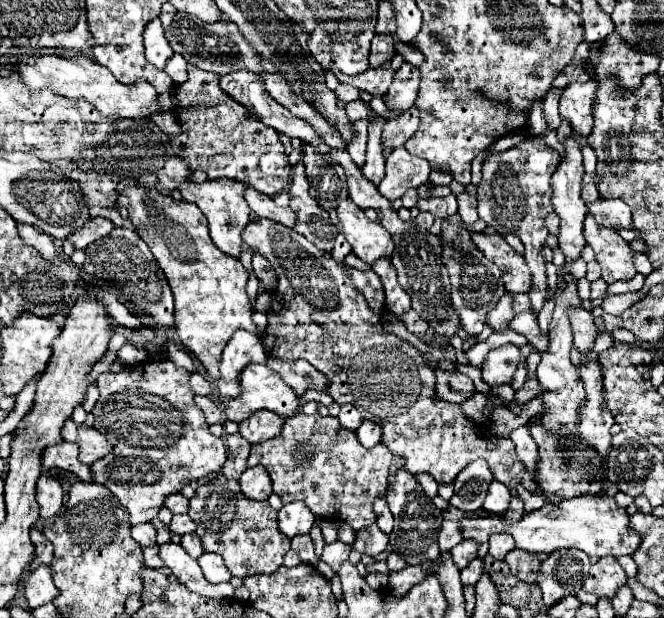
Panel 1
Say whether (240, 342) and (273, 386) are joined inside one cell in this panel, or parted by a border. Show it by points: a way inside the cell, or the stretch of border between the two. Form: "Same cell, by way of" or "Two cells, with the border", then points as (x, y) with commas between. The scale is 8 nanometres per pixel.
Two cells, with the border (222, 400), (230, 399), (231, 397), (236, 397), (240, 395), (238, 376), (239, 373), (242, 372), (242, 370), (248, 364), (266, 363)

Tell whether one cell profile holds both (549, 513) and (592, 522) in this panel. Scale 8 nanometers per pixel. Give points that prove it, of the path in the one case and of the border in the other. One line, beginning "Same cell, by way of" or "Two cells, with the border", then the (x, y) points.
Same cell, by way of (571, 515)

